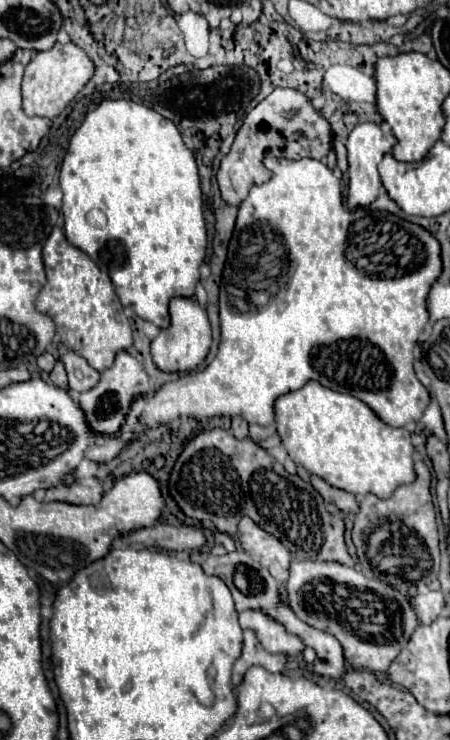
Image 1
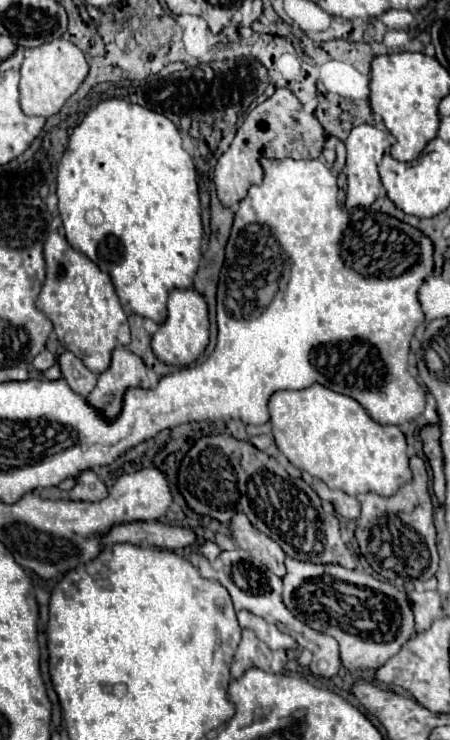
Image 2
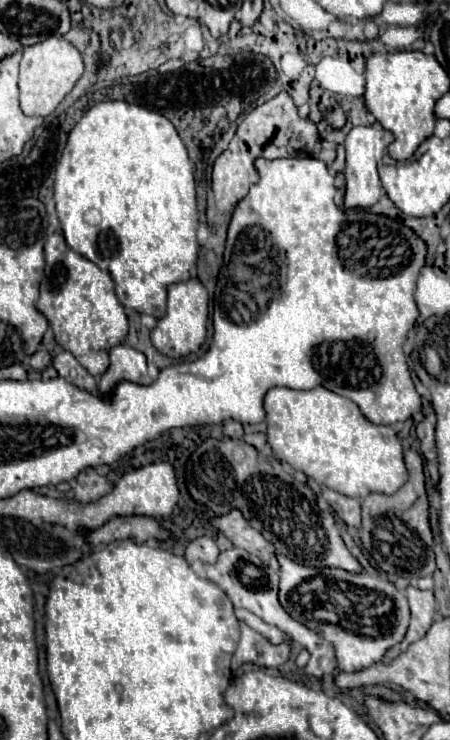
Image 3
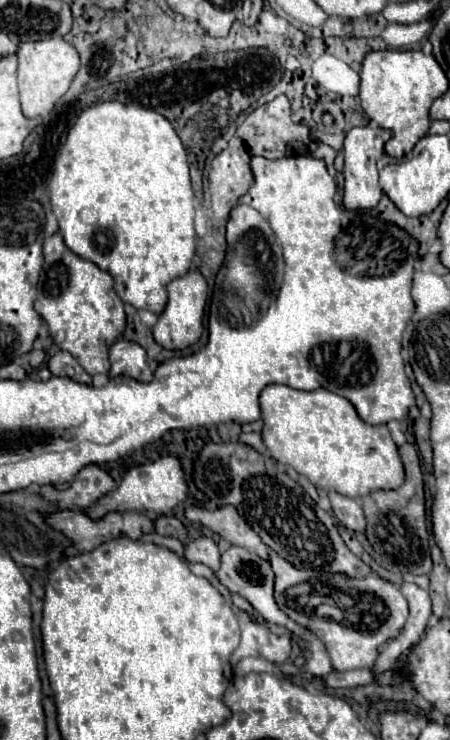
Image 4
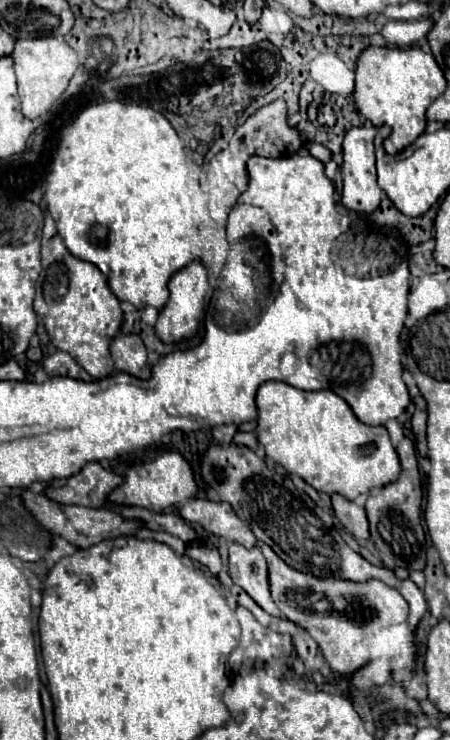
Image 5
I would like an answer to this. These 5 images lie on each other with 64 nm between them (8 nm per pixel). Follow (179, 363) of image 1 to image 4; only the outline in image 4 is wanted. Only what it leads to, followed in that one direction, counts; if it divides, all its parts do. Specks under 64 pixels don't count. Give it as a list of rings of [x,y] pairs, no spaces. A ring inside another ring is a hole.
[[[190,270],[186,276],[176,278],[168,284],[168,304],[164,314],[158,316],[156,326],[152,328],[156,344],[160,344],[166,350],[182,350],[192,344],[196,344],[204,332],[202,320],[204,320],[204,308],[208,298],[208,286],[204,276],[198,270]]]

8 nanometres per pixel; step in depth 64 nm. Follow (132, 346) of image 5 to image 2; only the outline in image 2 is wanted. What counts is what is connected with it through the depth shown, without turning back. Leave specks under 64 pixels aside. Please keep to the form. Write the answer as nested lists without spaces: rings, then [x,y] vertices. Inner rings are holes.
[[[116,348],[112,352],[112,366],[98,376],[98,384],[86,396],[86,402],[104,420],[112,422],[122,410],[124,394],[128,388],[150,388],[146,374],[148,372],[140,356],[128,348]]]

